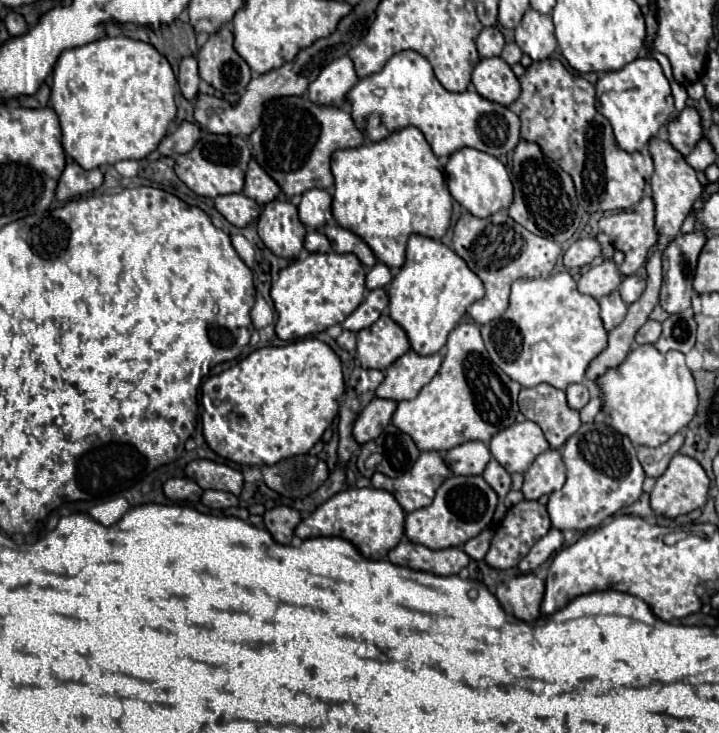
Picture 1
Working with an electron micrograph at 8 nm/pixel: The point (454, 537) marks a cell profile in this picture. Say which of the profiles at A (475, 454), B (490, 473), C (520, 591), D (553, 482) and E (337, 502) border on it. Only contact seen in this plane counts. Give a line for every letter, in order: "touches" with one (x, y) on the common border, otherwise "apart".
A: touches (464, 475)
B: touches (490, 486)
C: apart
D: apart
E: touches (403, 525)

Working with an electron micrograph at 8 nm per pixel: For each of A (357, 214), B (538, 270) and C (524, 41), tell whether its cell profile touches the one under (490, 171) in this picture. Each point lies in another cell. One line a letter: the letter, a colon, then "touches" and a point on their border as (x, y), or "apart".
A: touches (447, 184)
B: touches (483, 217)
C: apart

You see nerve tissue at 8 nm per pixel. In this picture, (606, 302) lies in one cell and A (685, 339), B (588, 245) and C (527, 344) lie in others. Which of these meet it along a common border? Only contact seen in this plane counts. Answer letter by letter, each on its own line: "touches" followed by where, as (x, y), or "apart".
A: apart
B: apart
C: touches (601, 317)

